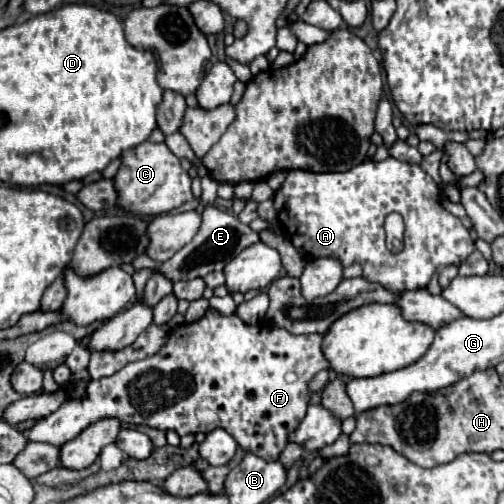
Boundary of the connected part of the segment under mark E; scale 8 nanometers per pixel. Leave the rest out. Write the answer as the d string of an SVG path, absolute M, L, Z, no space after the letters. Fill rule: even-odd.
M204 206L202 212L202 224L198 234L192 238L190 244L186 244L182 250L178 250L170 260L166 260L164 264L158 264L156 268L142 268L134 272L134 284L136 284L136 294L140 296L146 280L154 274L160 272L166 278L170 278L172 282L180 282L180 280L192 280L192 278L204 278L206 274L214 272L214 270L222 270L224 264L228 264L234 256L240 254L240 250L252 246L260 242L258 232L250 230L250 226L242 224L234 214L230 212L222 212L214 206Z

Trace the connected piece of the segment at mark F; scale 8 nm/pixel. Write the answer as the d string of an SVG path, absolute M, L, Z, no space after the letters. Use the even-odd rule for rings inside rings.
M208 310L202 320L174 328L166 346L158 354L130 362L114 376L90 380L86 400L64 402L60 410L38 420L30 428L28 438L30 442L46 442L60 448L78 436L88 424L106 416L114 416L128 424L142 424L164 432L176 430L180 436L196 432L208 434L214 428L224 428L228 434L232 434L232 438L236 438L236 444L244 452L260 454L260 458L268 458L268 462L272 462L272 458L280 458L288 432L296 430L306 414L312 396L308 382L316 376L316 372L324 368L328 368L328 360L322 354L322 334L294 336L268 324L248 326L236 314L222 316L216 310ZM198 410L210 410L216 416L216 422L198 422Z

